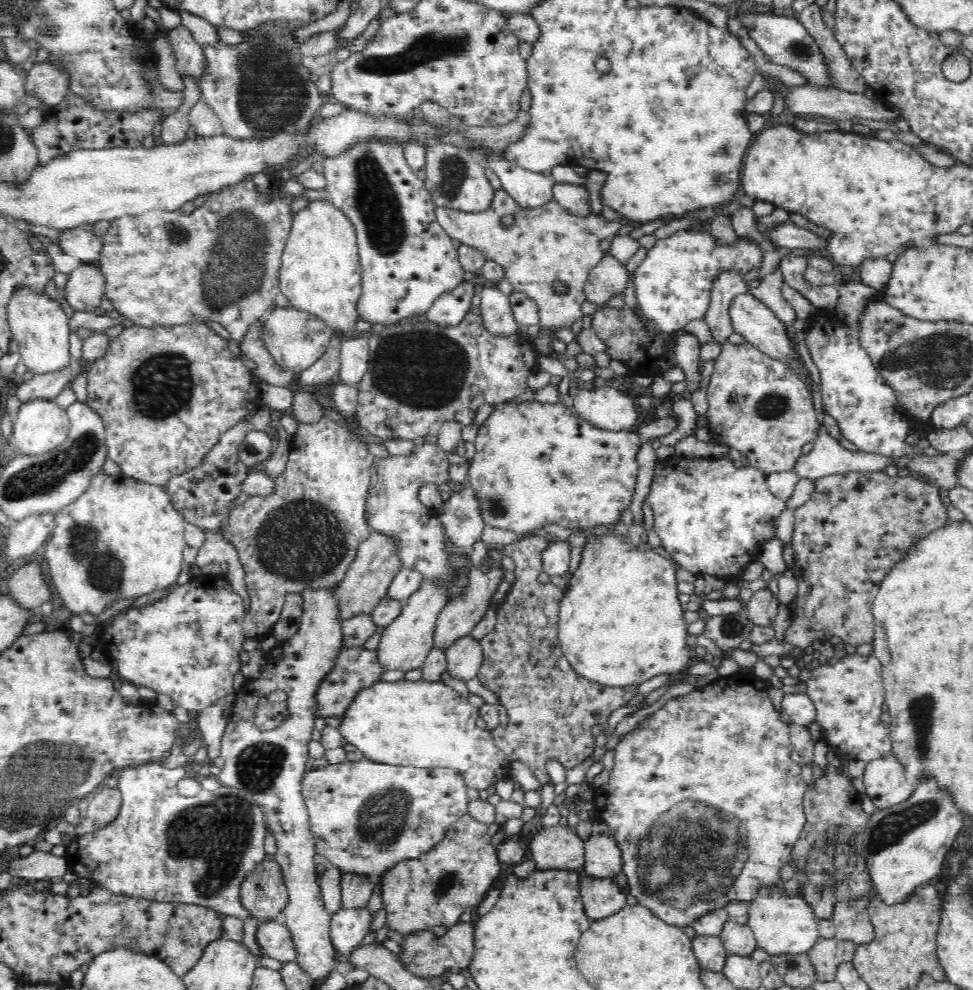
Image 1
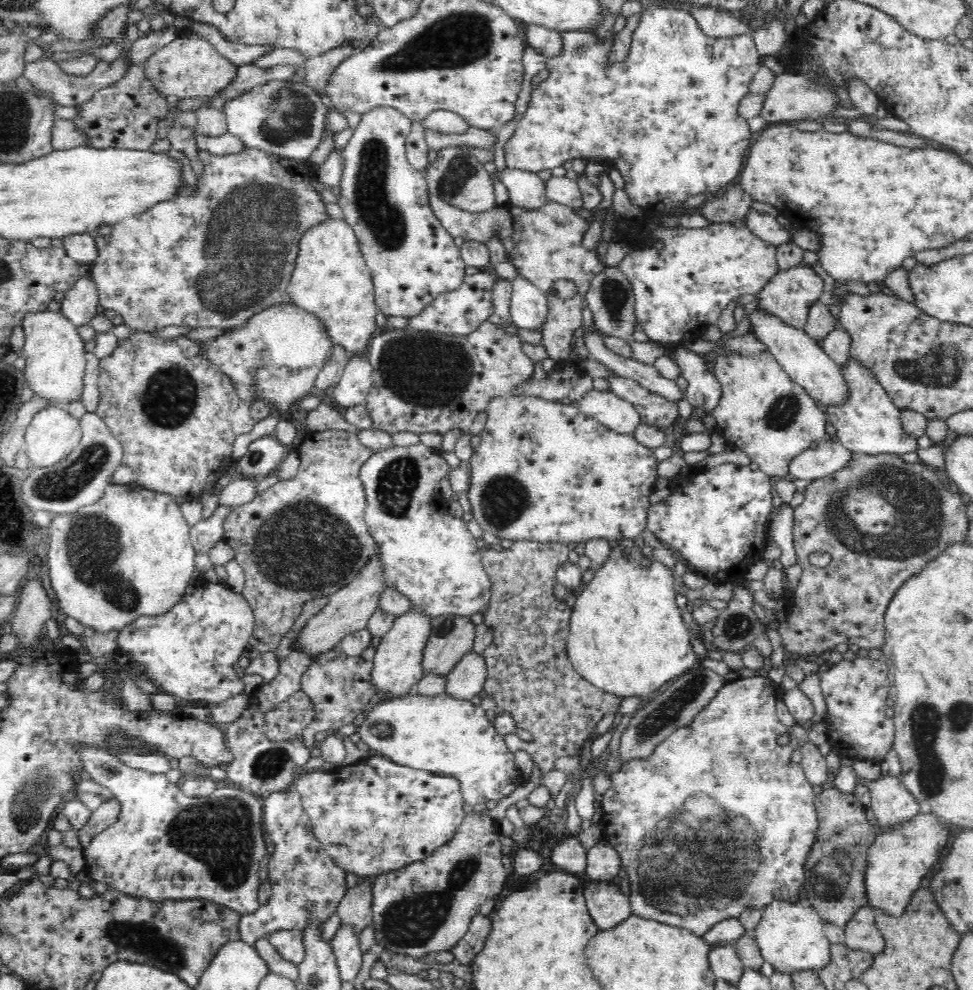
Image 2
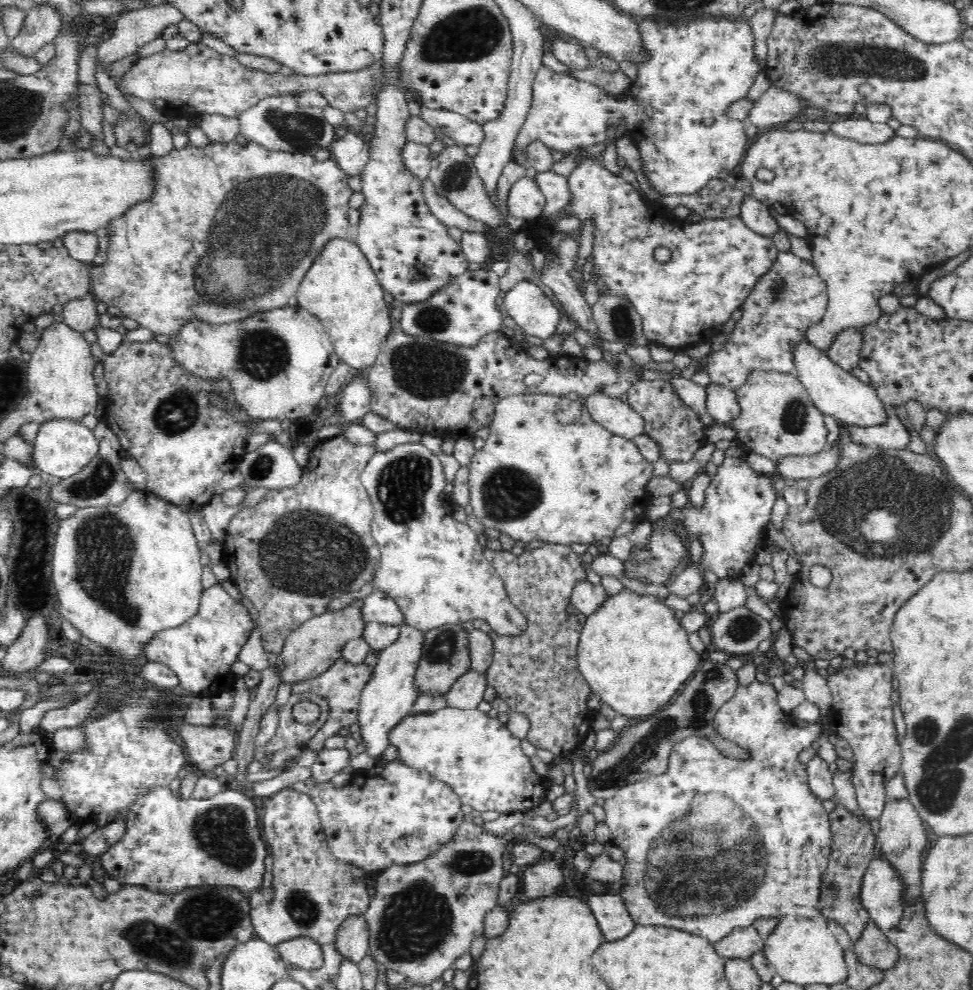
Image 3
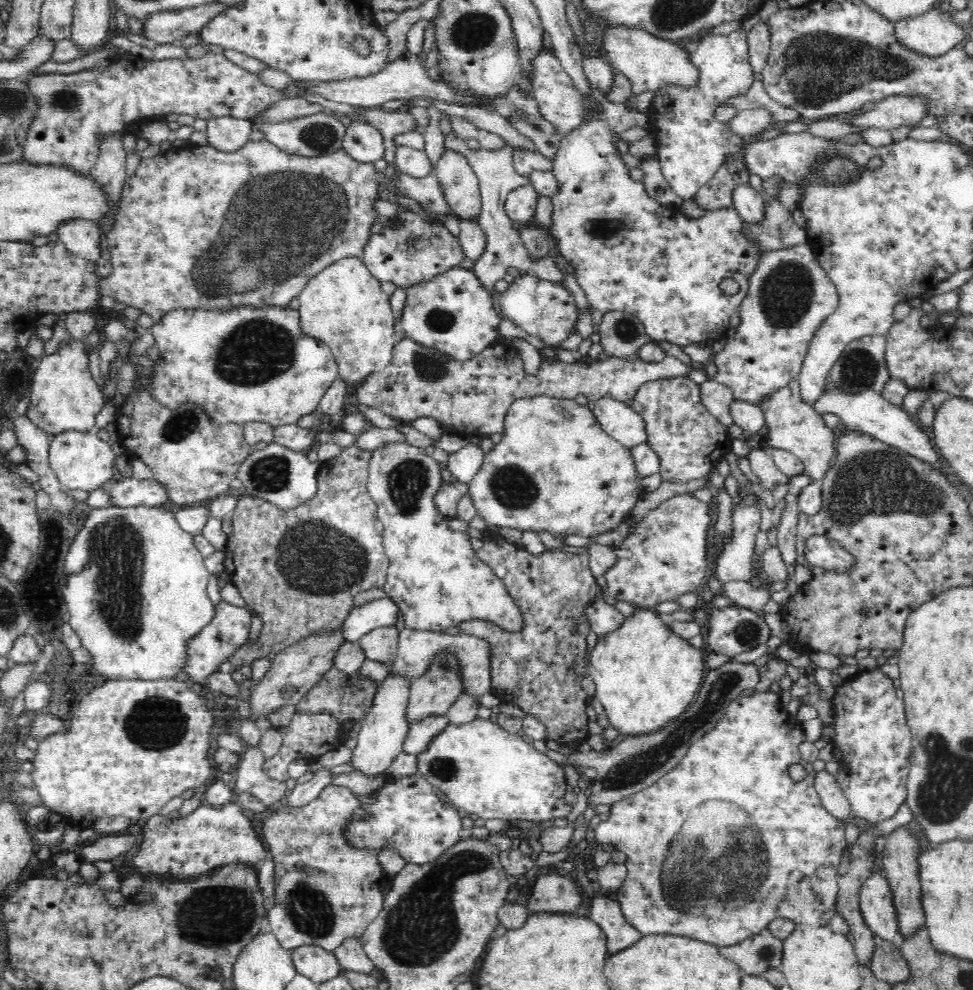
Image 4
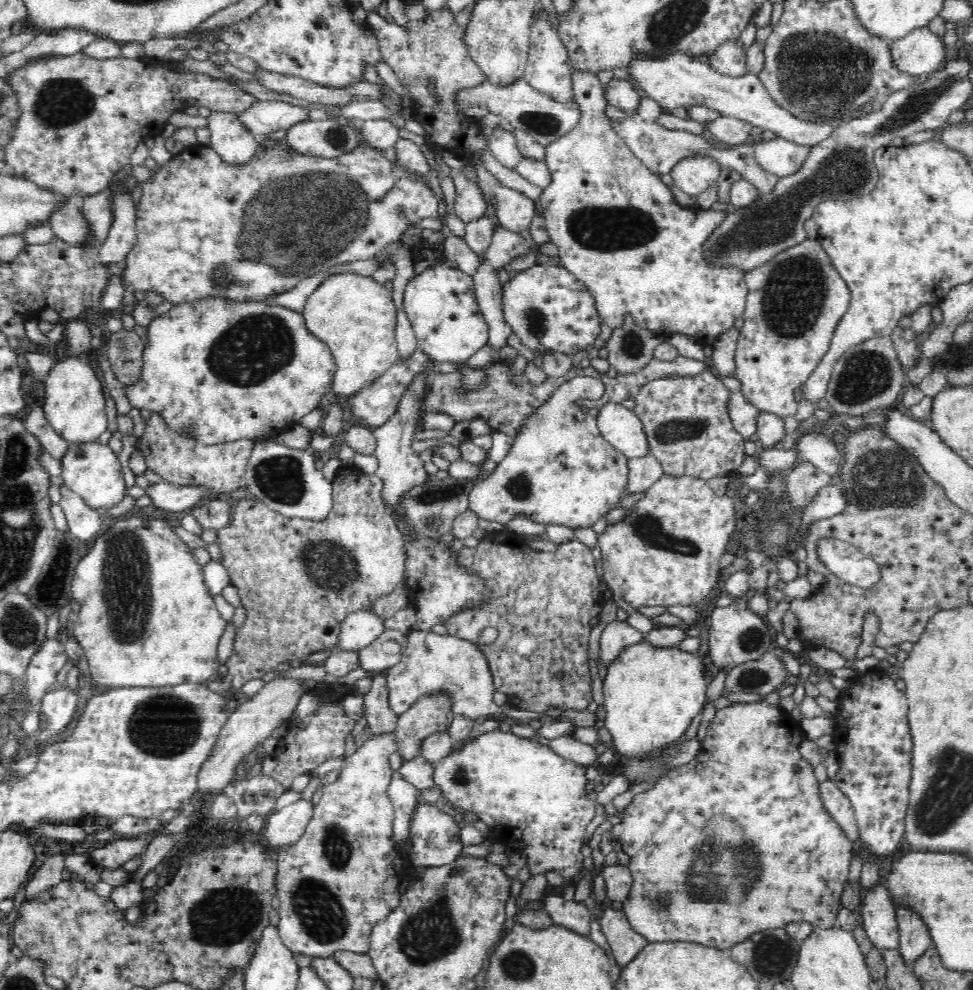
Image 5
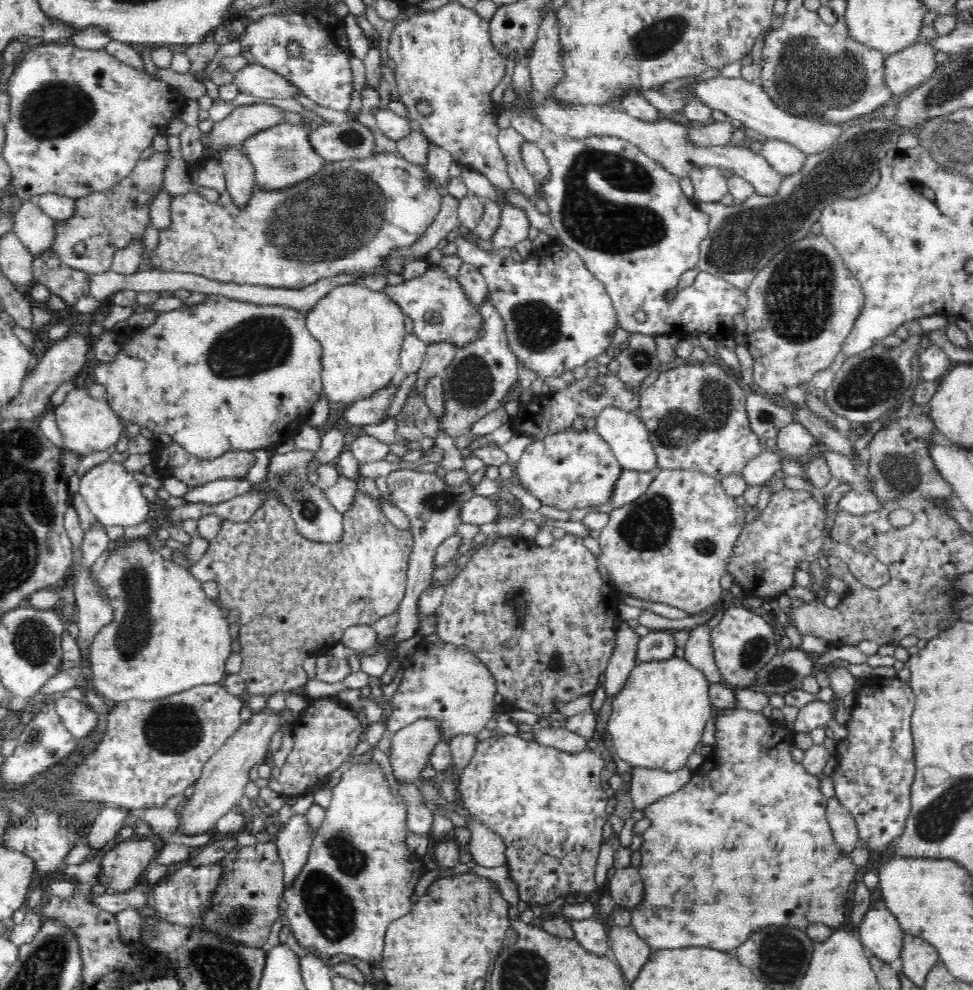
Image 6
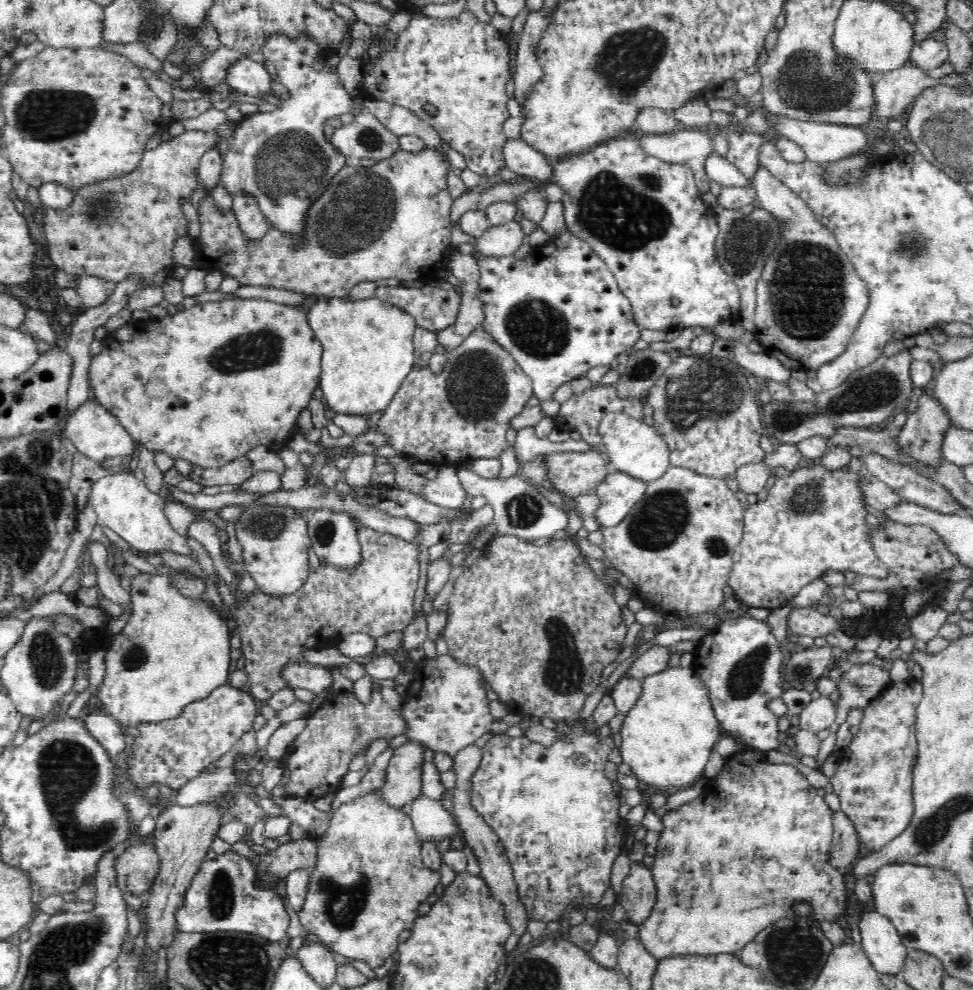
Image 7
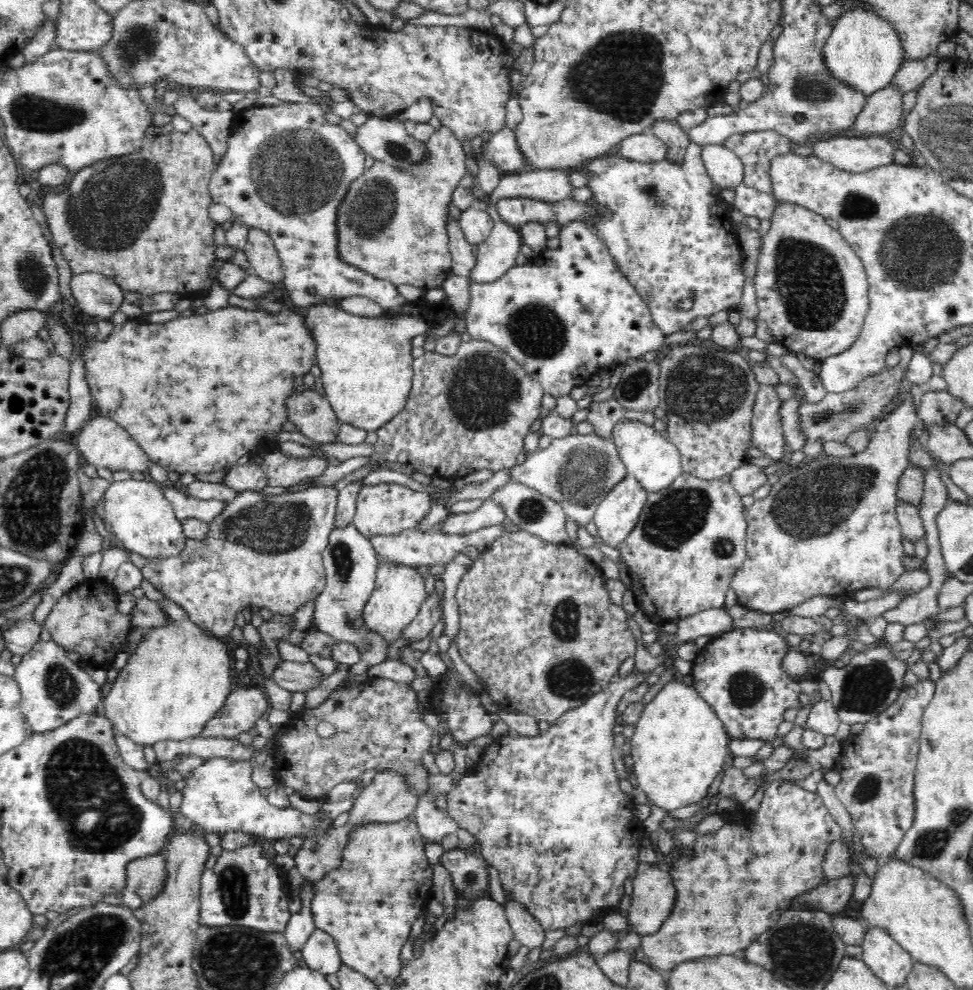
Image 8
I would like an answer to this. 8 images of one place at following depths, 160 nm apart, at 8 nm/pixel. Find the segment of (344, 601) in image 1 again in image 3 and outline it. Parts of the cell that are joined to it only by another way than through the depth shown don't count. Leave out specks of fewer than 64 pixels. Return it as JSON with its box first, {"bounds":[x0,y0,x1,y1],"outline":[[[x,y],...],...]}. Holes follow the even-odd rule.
{"bounds":[278,600,367,685],"outline":[[[364,600],[350,602],[340,610],[332,610],[308,618],[304,624],[295,628],[286,637],[279,659],[284,661],[282,670],[278,672],[281,682],[293,685],[299,680],[313,677],[324,672],[341,657],[343,646],[348,640],[360,637],[367,622],[363,614]]]}

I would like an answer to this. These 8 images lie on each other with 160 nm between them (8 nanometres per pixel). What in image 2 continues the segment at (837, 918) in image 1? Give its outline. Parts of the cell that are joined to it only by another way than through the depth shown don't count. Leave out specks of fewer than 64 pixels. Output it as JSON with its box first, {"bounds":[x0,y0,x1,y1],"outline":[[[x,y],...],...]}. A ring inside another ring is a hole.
{"bounds":[844,903,884,955],"outline":[[[866,903],[857,908],[845,922],[844,943],[850,949],[864,950],[872,955],[884,949],[884,937],[875,925],[875,909]]]}

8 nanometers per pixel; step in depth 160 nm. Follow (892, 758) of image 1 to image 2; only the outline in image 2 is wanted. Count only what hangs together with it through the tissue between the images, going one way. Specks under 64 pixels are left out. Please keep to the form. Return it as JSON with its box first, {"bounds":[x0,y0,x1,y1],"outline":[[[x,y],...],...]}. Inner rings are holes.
{"bounds":[857,773,922,827],"outline":[[[881,773],[874,780],[859,777],[857,782],[871,794],[870,807],[875,813],[877,826],[885,827],[898,823],[922,809],[898,776],[886,776]]]}

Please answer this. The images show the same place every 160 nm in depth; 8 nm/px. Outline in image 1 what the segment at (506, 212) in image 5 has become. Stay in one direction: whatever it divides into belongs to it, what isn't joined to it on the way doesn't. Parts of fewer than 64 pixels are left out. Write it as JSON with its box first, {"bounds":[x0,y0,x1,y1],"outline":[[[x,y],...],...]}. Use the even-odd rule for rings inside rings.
{"bounds":[482,152,557,208],"outline":[[[496,152],[483,159],[482,163],[499,176],[502,188],[521,207],[536,208],[553,199],[553,188],[557,182],[552,176],[526,170]]]}

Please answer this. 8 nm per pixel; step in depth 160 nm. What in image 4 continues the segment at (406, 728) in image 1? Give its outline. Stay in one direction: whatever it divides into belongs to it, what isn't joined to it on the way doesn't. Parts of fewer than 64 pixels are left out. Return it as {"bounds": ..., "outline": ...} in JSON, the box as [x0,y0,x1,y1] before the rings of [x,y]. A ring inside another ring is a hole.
{"bounds":[415,717,572,823],"outline":[[[476,717],[462,724],[449,720],[446,726],[428,741],[426,749],[415,756],[416,772],[429,780],[446,800],[465,814],[476,814],[485,821],[497,818],[515,823],[532,819],[545,822],[555,818],[567,818],[572,812],[572,805],[564,800],[568,785],[563,765],[536,750],[532,743],[522,739],[521,734],[510,734],[490,719],[482,720]]]}

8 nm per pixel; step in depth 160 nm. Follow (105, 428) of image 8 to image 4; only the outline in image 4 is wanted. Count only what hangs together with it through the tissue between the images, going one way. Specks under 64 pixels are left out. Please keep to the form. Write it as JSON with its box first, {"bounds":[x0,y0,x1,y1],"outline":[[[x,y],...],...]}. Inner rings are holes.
{"bounds":[24,337,104,435],"outline":[[[68,337],[60,342],[56,352],[35,362],[24,416],[40,430],[53,435],[66,429],[86,432],[95,425],[96,415],[104,406],[104,395],[88,369],[89,348],[86,340]]]}

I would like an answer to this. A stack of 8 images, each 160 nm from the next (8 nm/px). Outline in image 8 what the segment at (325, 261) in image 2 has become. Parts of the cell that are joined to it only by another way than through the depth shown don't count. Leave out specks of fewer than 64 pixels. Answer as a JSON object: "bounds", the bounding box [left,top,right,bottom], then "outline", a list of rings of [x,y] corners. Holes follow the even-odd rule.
{"bounds":[304,302,432,432],"outline":[[[325,302],[314,303],[312,306],[309,306],[304,318],[306,321],[306,327],[310,329],[310,333],[312,333],[314,341],[316,341],[316,363],[321,370],[321,378],[323,384],[322,388],[324,388],[325,392],[324,397],[331,404],[331,408],[334,409],[334,412],[336,413],[336,416],[338,420],[340,420],[340,422],[345,422],[358,428],[362,427],[364,428],[364,430],[366,430],[366,432],[375,431],[376,429],[379,429],[386,421],[389,421],[397,412],[400,412],[400,410],[402,410],[402,407],[406,402],[408,393],[410,392],[414,374],[410,340],[412,340],[414,336],[420,336],[420,334],[423,335],[428,330],[428,328],[432,326],[431,324],[428,324],[420,316],[391,316],[390,312],[387,311],[382,315],[374,318],[349,314],[348,312],[345,312],[342,307],[339,308],[335,305],[329,306]]]}

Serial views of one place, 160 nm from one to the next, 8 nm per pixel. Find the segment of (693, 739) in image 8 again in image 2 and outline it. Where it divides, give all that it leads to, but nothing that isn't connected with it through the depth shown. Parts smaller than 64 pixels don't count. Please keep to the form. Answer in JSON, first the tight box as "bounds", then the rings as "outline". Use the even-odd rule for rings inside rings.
{"bounds":[565,546,701,700],"outline":[[[612,546],[612,548],[610,548],[610,554],[608,554],[608,558],[606,558],[606,562],[604,562],[602,566],[596,567],[596,570],[592,572],[592,580],[579,590],[576,602],[574,602],[574,606],[572,606],[572,612],[570,612],[568,632],[565,638],[565,651],[575,671],[582,676],[582,678],[585,678],[586,681],[590,682],[590,684],[606,692],[614,693],[622,698],[641,696],[643,700],[650,700],[666,683],[671,682],[678,676],[699,665],[701,657],[697,656],[696,653],[692,651],[692,640],[690,640],[690,638],[693,634],[682,618],[684,612],[680,610],[678,604],[676,604],[676,595],[674,574],[672,574],[672,570],[670,570],[664,562],[652,558],[648,562],[637,563],[627,558],[622,548],[614,548],[614,546]]]}

